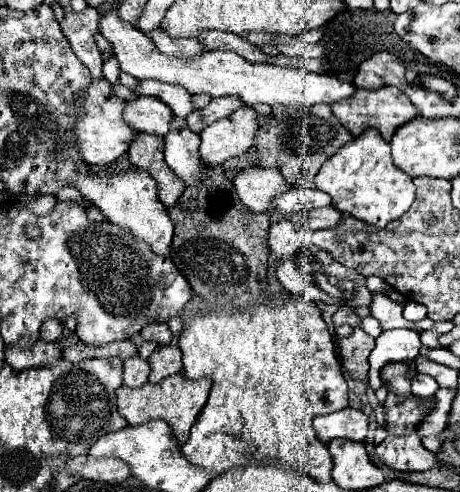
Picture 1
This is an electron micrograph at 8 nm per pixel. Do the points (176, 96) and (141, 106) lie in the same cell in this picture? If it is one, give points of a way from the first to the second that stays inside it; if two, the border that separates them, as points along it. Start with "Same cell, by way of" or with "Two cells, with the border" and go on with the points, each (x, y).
Two cells, with the border (138, 96), (152, 96), (156, 99), (160, 99), (160, 101), (163, 101), (168, 107), (170, 107), (173, 116)

